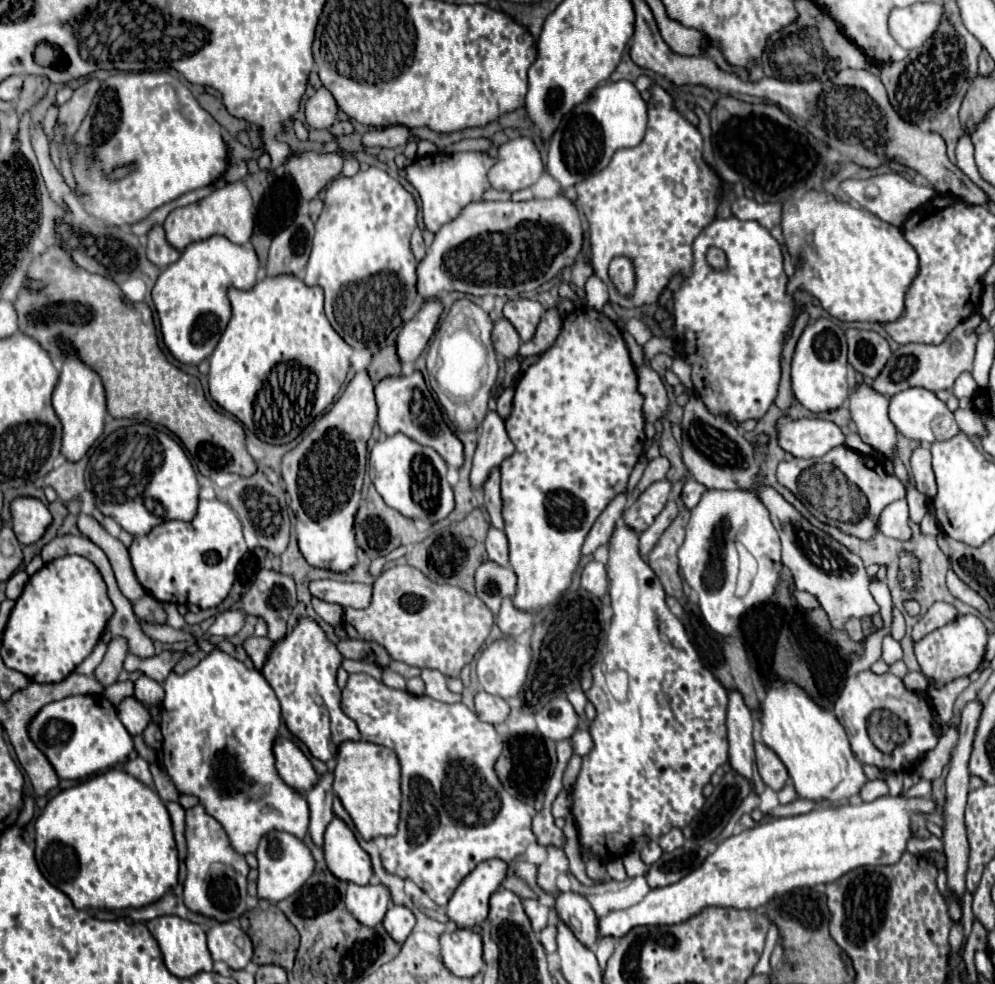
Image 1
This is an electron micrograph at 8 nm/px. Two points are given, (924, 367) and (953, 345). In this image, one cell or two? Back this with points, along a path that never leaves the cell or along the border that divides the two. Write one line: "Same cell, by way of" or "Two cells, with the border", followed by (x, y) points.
Same cell, by way of (942, 360)

